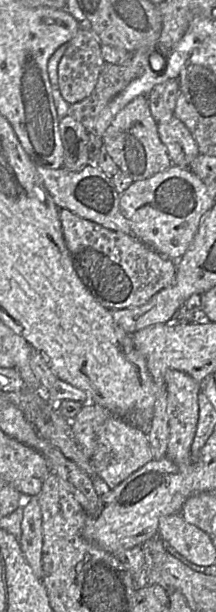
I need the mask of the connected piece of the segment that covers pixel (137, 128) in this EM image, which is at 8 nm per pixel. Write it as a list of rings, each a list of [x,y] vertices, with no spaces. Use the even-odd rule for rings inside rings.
[[[145,96],[136,97],[117,113],[102,136],[102,144],[117,167],[133,181],[150,178],[173,165]]]

